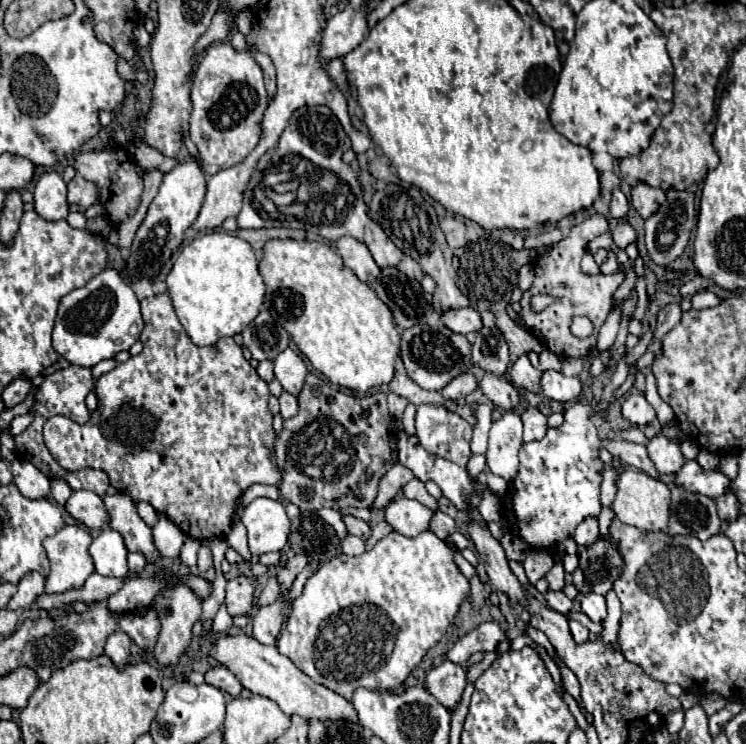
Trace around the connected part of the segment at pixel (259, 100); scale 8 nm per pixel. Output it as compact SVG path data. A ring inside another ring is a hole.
M217 43L205 49L191 87L191 141L201 153L201 165L207 175L215 175L241 163L259 143L267 91L263 73L249 51L235 51L231 43Z

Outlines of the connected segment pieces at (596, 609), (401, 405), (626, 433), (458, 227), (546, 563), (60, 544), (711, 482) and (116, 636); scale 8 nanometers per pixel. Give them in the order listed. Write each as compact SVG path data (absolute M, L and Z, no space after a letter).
M587 593L587 595L583 595L583 599L581 599L581 609L583 609L583 613L585 613L591 621L595 621L595 623L599 623L599 621L603 621L603 619L607 617L605 597L603 597L603 595L597 595L597 593Z
M389 393L387 399L389 399L389 411L391 411L391 415L395 419L401 419L401 415L403 415L403 411L407 407L407 399L403 399L403 397L395 395L395 393Z
M629 427L629 429L617 429L617 433L615 433L619 439L627 439L627 441L633 441L633 443L641 443L641 445L645 445L647 443L647 439L645 439L645 435L643 435L643 431L641 429L637 429L637 427Z
M445 217L441 221L441 231L445 233L449 247L453 247L453 249L463 247L467 243L467 239L465 239L465 223L461 219L457 219L457 217Z
M541 549L529 551L527 557L525 557L525 561L523 561L523 567L525 567L525 573L527 573L531 585L535 585L537 579L541 579L553 565L555 565L553 553L541 551Z
M65 525L59 533L47 537L43 547L51 561L45 593L63 593L79 589L95 571L89 555L93 537L79 525Z
M687 461L677 473L675 473L675 485L691 491L701 493L711 499L723 495L729 491L729 479L719 471L705 471L697 461Z
M113 633L107 639L105 655L115 663L115 667L119 667L119 671L123 671L123 667L129 663L129 645L131 639L125 633Z

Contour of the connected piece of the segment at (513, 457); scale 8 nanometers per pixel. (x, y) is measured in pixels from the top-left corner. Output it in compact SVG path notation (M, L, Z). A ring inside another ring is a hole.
M507 411L503 413L501 419L493 421L485 457L489 471L503 477L505 481L511 481L517 475L519 469L517 453L523 443L521 435L523 435L523 425L517 413Z

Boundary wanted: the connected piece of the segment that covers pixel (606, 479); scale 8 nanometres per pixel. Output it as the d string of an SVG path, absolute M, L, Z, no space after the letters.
M615 465L615 467L607 467L603 471L603 483L601 483L601 505L603 507L611 507L615 493L617 493L617 475L621 471L629 469L629 465Z

